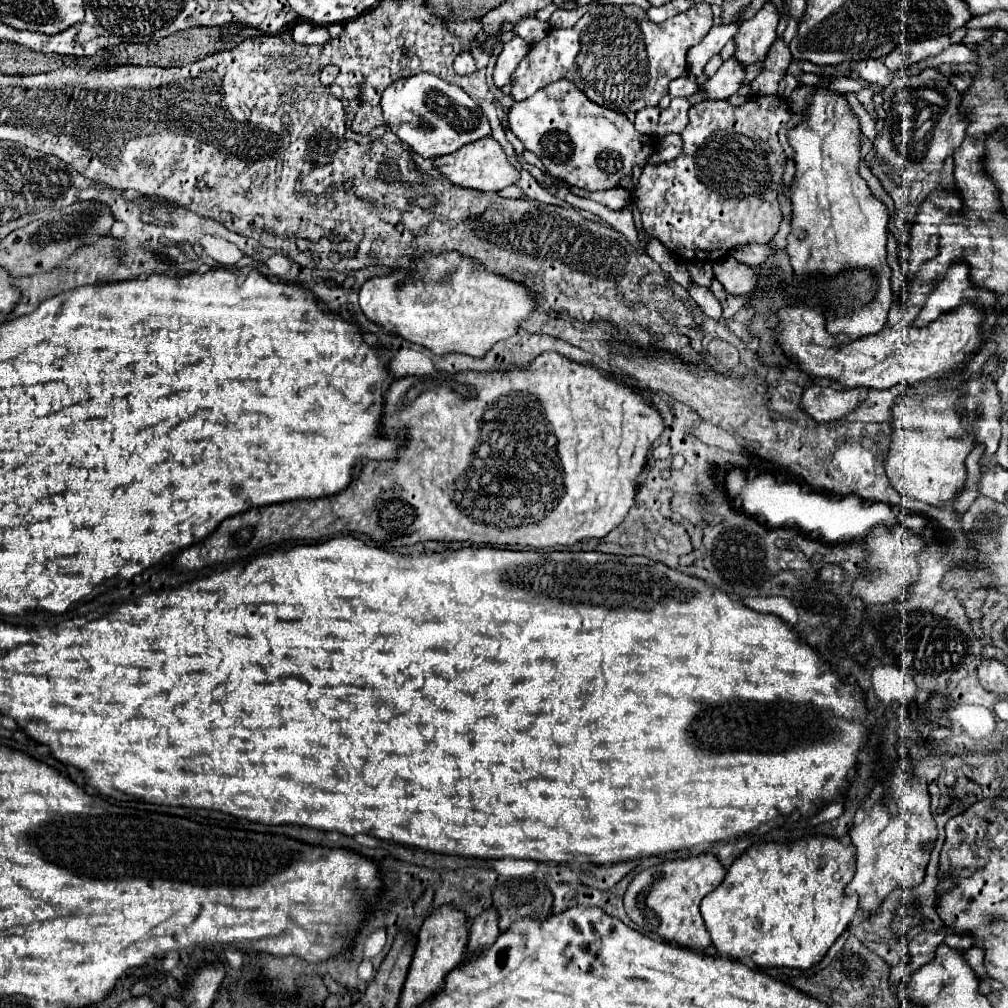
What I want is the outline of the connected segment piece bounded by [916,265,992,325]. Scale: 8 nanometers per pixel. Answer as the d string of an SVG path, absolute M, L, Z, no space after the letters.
M952 265L952 271L946 273L944 281L928 295L928 301L922 305L916 325L928 325L946 309L956 309L964 301L980 301L982 305L992 305L992 293L980 293L968 285L968 265Z

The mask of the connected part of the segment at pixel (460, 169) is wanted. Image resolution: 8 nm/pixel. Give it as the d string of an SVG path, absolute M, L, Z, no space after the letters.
M484 137L480 141L474 141L472 145L464 145L456 153L438 157L434 159L434 165L442 175L446 175L456 185L480 189L480 191L502 191L504 187L516 185L516 181L520 179L520 171L514 165L510 165L502 145L492 137Z

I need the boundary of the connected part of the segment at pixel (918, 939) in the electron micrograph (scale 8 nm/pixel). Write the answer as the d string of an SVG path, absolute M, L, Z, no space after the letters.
M918 933L910 941L910 961L898 965L892 971L892 981L900 981L904 975L908 975L908 973L920 969L922 965L930 963L942 941L944 941L944 935L940 935L940 933Z

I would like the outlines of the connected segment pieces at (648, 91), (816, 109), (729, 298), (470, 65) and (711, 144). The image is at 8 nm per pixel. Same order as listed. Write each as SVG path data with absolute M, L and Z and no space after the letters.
M696 3L664 23L652 23L644 9L636 5L600 5L588 11L574 27L550 29L542 41L534 43L512 75L514 87L510 95L514 101L522 101L558 79L568 79L590 101L620 113L658 105L668 95L668 83L688 71L688 49L698 45L712 25L710 3Z
M818 87L806 113L806 121L788 131L794 149L796 189L792 195L792 233L788 235L788 255L798 277L812 273L838 273L846 267L868 267L878 275L880 287L874 301L854 311L850 317L828 319L832 335L844 333L852 339L872 335L886 323L894 295L890 289L890 267L886 263L886 205L872 197L866 181L858 175L858 135L860 123L852 115L844 95Z
M712 285L712 293L714 293L714 295L720 299L720 303L722 303L722 315L724 315L724 319L730 319L738 309L746 307L746 305L750 303L750 299L752 299L752 295L734 297L734 295L726 293L724 287L718 287L718 285Z
M460 53L456 59L454 59L454 73L458 75L470 75L476 71L476 65L474 65L474 59L470 53Z
M758 95L758 99L750 99L746 101L744 105L736 107L736 105L730 105L728 101L700 101L696 103L692 109L690 109L690 123L688 127L680 133L682 135L682 141L684 141L684 151L680 157L676 157L674 161L666 161L662 165L646 165L642 169L642 175L640 175L640 183L638 183L638 189L634 191L634 203L638 205L640 213L642 213L642 225L644 225L644 231L648 235L654 235L662 241L662 245L676 253L678 257L686 259L686 261L694 261L694 259L702 259L702 261L716 261L720 257L724 257L728 251L736 249L736 247L742 247L742 245L750 245L750 243L768 243L776 233L778 233L778 227L782 223L782 211L780 211L780 203L778 203L778 197L780 193L784 191L784 169L786 169L786 155L784 151L780 149L780 143L778 143L778 129L790 121L792 117L792 109L788 107L788 103L778 97L778 95Z

